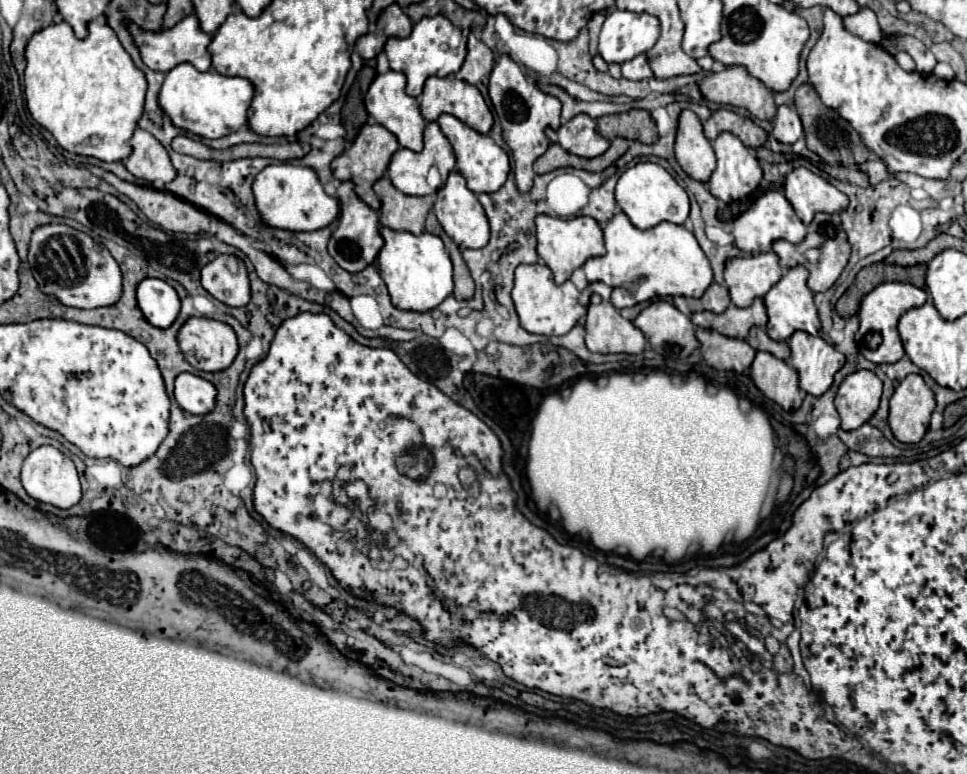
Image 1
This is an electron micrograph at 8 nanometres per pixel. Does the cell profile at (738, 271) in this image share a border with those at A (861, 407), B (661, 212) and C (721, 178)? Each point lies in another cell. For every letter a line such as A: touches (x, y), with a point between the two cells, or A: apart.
A: apart
B: apart
C: apart

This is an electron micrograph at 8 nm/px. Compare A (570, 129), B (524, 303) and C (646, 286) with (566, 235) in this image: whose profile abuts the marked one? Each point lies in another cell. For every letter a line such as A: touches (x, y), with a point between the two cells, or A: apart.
A: apart
B: touches (553, 274)
C: touches (604, 246)

